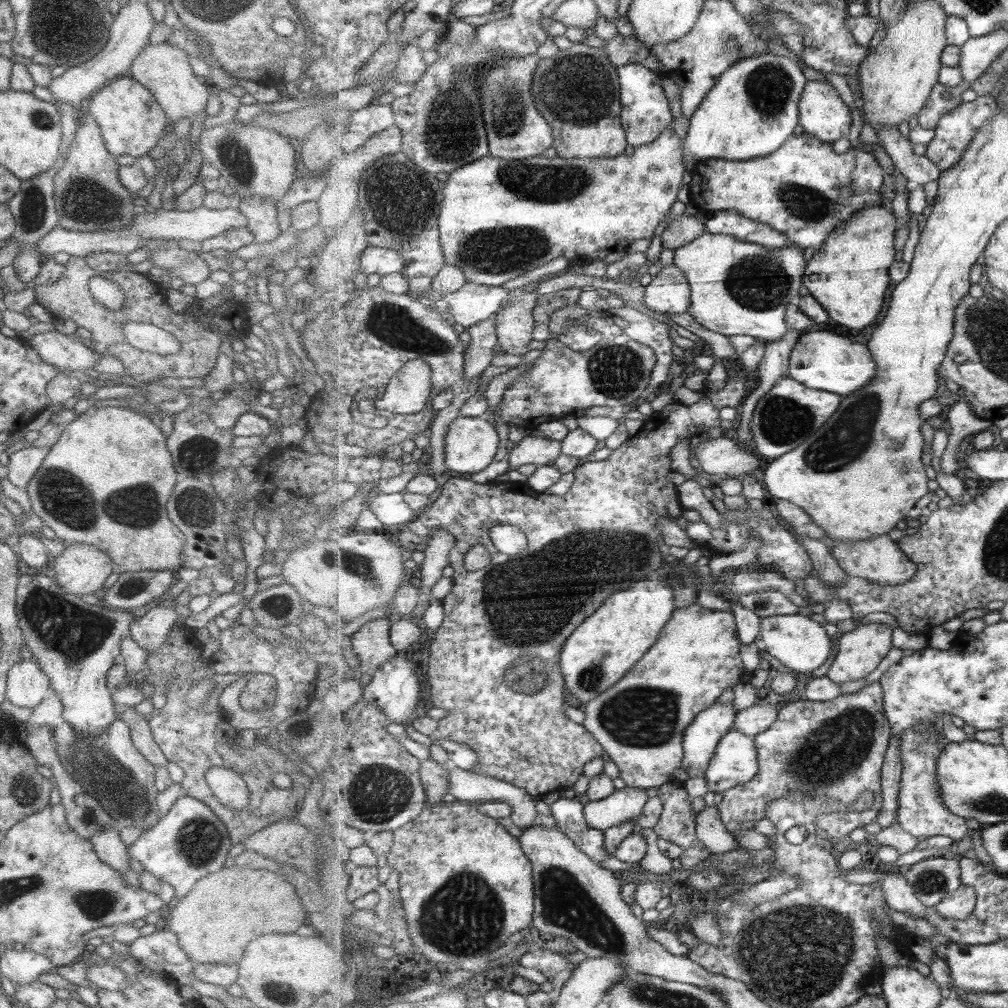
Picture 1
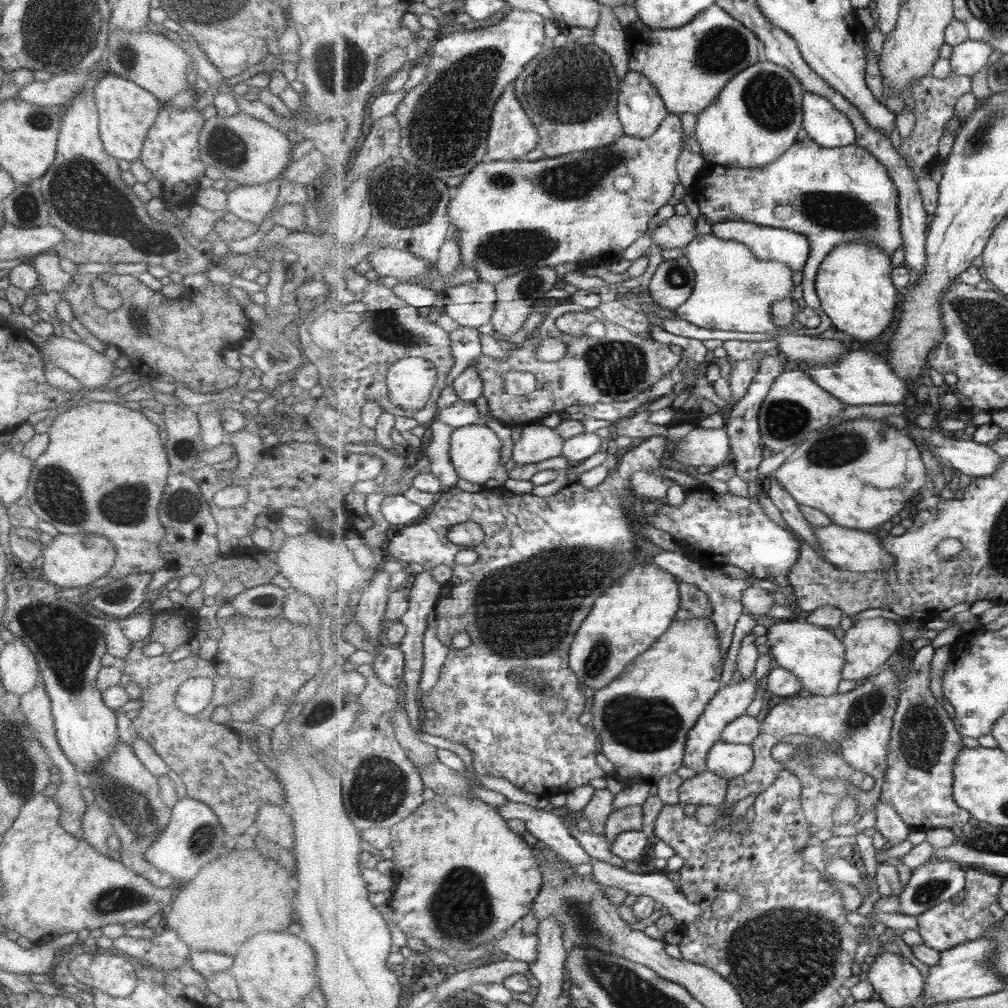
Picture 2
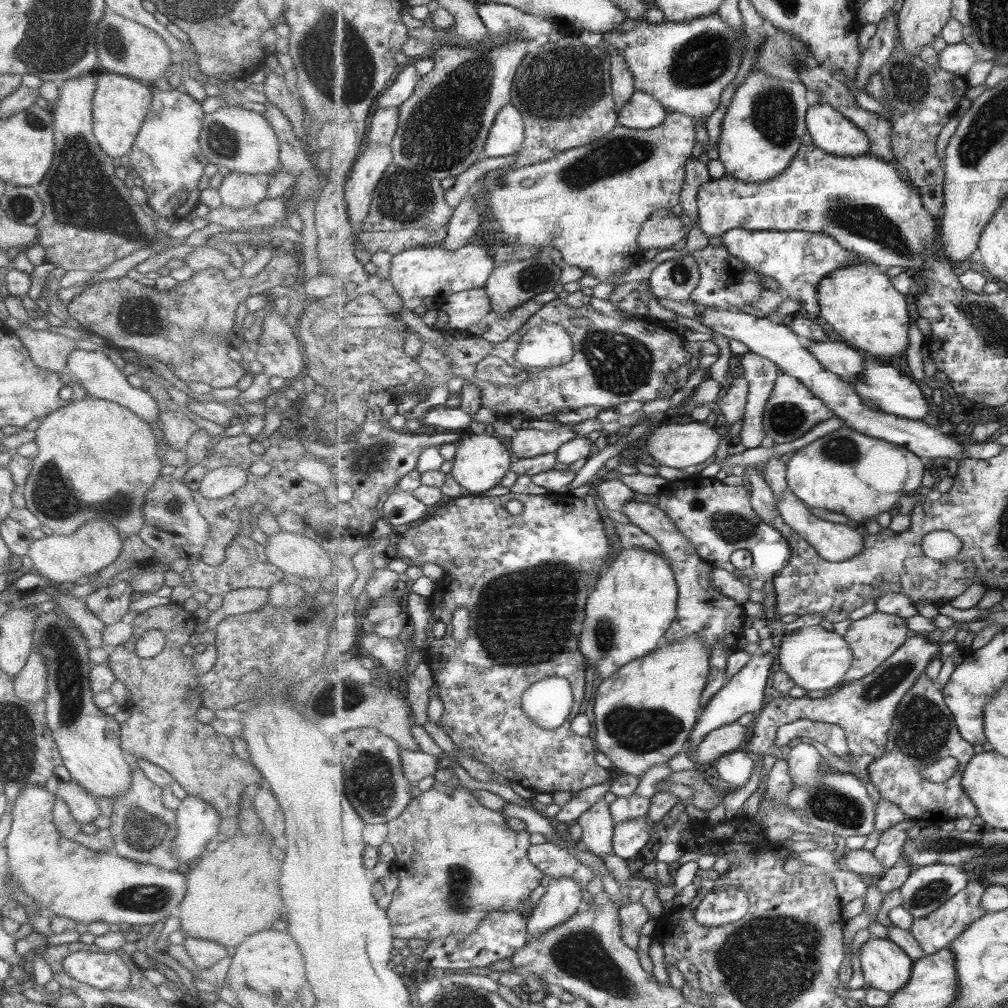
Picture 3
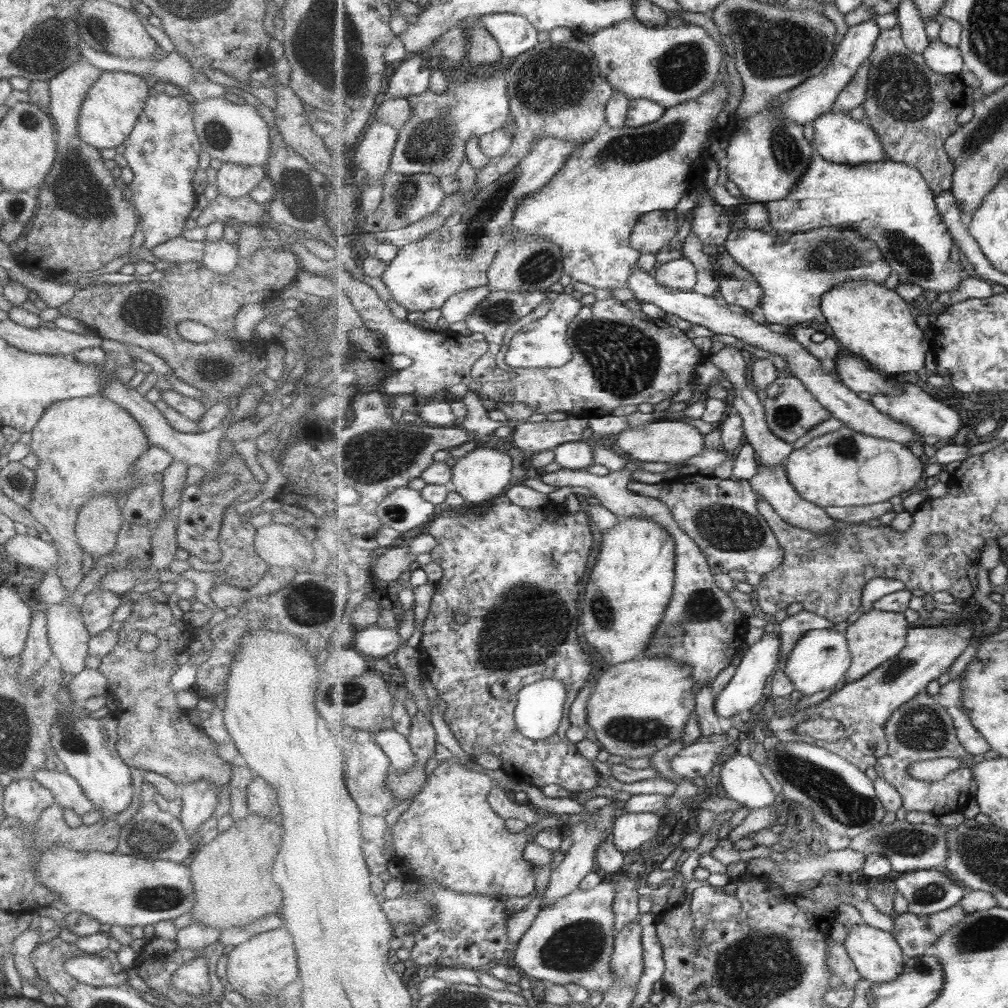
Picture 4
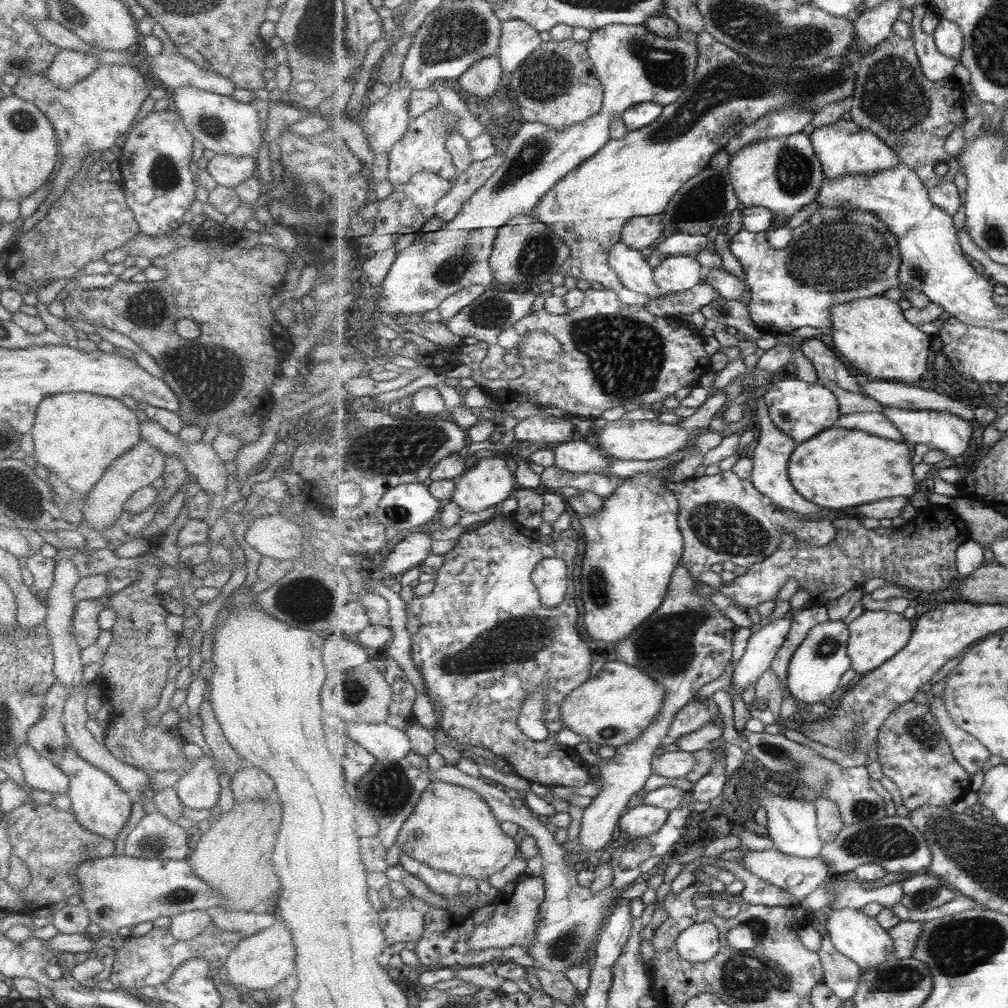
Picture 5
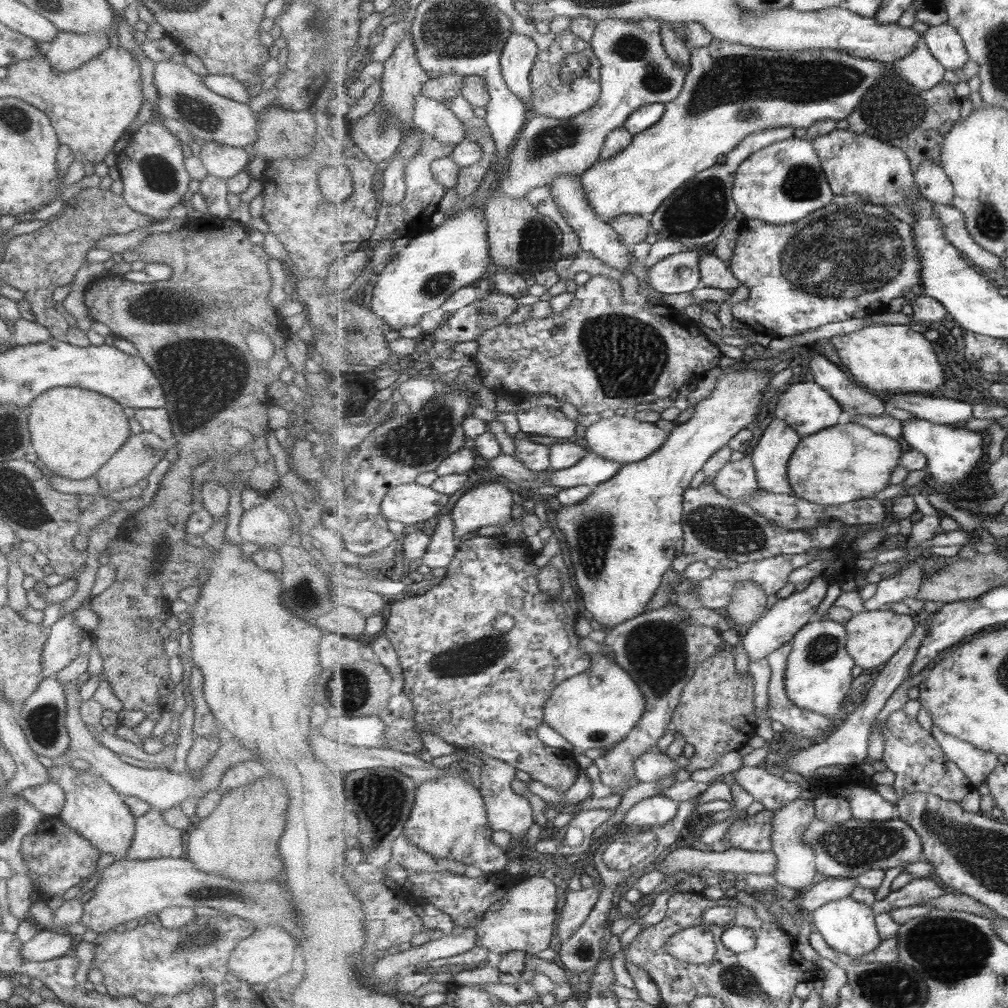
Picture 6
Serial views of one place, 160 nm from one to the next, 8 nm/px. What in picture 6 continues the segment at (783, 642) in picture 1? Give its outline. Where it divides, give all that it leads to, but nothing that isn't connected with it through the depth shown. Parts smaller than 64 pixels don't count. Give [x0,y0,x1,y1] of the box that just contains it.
[786,619,857,719]

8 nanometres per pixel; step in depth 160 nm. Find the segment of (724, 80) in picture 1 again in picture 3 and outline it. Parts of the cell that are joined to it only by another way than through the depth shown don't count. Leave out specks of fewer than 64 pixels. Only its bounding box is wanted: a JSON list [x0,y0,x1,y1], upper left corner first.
[715,70,812,183]

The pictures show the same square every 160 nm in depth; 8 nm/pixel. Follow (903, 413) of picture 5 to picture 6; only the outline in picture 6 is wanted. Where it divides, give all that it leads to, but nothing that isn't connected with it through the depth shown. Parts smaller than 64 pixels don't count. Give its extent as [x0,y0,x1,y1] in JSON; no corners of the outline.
[903,418,987,490]

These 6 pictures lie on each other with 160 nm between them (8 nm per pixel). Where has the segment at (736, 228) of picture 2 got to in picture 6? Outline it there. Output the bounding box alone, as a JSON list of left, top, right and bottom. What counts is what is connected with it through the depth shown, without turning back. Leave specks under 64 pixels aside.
[730,203,922,337]

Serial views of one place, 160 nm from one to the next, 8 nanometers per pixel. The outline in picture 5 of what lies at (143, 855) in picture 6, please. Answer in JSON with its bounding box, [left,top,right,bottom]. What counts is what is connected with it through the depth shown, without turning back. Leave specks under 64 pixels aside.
[121,810,189,860]

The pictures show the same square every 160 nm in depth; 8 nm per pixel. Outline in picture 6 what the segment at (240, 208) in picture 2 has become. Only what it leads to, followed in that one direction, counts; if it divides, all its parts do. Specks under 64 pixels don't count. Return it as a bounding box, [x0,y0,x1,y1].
[200,141,250,181]

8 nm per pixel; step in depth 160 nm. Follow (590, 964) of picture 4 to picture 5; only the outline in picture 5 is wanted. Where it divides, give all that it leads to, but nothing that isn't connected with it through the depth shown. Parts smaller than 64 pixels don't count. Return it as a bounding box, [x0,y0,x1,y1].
[431,765,647,973]

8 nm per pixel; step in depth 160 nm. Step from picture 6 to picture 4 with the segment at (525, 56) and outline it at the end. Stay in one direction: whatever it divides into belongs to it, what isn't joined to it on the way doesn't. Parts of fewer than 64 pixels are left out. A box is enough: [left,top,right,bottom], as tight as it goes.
[482,14,540,60]

